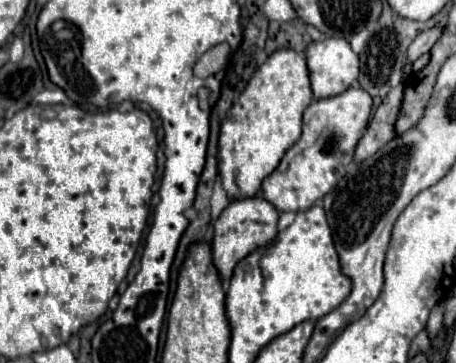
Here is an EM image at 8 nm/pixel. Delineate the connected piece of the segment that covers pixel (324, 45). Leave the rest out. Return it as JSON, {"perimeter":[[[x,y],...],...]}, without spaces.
{"perimeter":[[[342,37],[310,43],[306,49],[306,61],[314,99],[326,99],[326,95],[338,95],[338,91],[346,91],[346,87],[356,83],[360,73],[358,55]]]}

